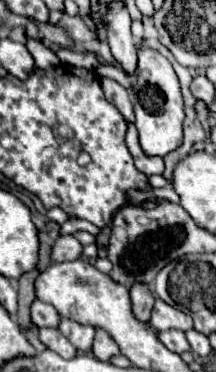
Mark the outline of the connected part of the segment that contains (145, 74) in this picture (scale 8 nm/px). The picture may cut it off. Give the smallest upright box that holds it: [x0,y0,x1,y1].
[134,46,184,156]

